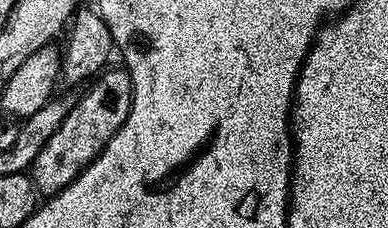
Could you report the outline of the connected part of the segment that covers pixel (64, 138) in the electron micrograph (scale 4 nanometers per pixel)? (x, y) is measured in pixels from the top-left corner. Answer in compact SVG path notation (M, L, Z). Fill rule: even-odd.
M123 66L109 67L91 81L88 93L73 103L62 126L42 146L42 154L34 158L30 169L33 184L40 194L55 194L70 186L74 178L89 162L95 159L114 138L114 134L126 122L132 109L132 79L127 68Z

